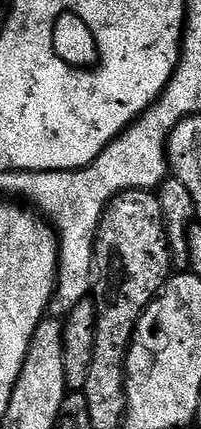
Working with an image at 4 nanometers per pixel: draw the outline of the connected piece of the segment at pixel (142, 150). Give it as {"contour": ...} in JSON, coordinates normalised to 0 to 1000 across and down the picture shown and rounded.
{"contour":[[[701,270],[687,287],[617,303],[592,319],[567,322],[527,345],[423,394],[363,394],[353,403],[124,403],[114,466],[214,513],[279,536],[279,559],[299,576],[299,611],[279,615],[279,676],[259,681],[259,702],[239,711],[239,730],[264,741],[318,744],[388,706],[408,706],[458,681],[458,597],[478,590],[478,534],[517,499],[537,471],[597,450],[652,441],[771,443],[776,429],[821,410],[841,410],[836,361],[821,329],[846,308],[811,273]]]}

